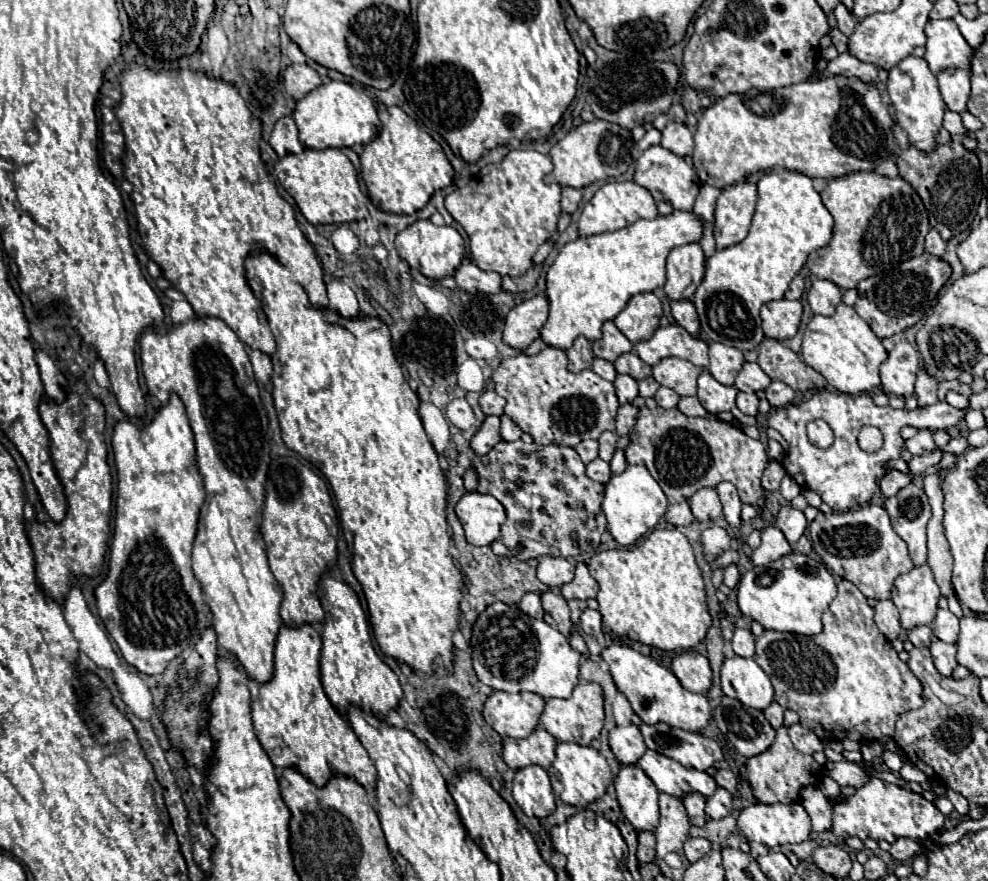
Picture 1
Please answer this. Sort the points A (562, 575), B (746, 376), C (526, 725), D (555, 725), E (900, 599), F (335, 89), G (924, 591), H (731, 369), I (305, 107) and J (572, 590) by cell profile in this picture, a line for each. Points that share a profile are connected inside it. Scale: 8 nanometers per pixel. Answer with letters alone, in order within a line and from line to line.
A
B
C
D
E G
F I
H
J

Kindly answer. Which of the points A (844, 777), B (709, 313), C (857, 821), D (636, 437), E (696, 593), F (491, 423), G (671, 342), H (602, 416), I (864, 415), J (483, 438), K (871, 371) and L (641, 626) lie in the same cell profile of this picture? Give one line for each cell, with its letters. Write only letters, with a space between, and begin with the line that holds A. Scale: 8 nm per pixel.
A
B
C
D
E L
F J
G
H
I
K

